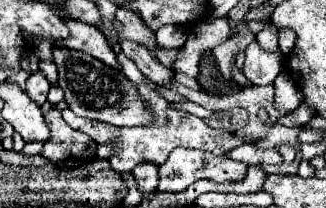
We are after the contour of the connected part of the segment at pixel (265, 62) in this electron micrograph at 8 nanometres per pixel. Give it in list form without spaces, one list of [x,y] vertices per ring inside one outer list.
[[[256,40],[247,46],[243,74],[251,84],[255,84],[255,86],[273,84],[273,80],[277,78],[279,72],[281,72],[281,68],[279,68],[277,54],[269,54],[269,52],[261,50],[261,46]]]

